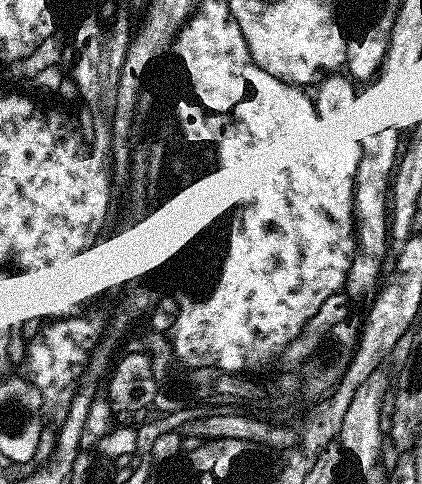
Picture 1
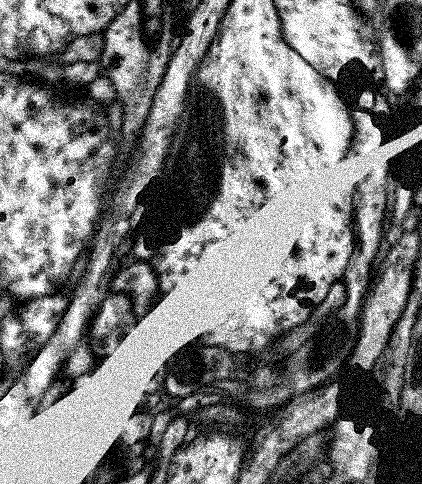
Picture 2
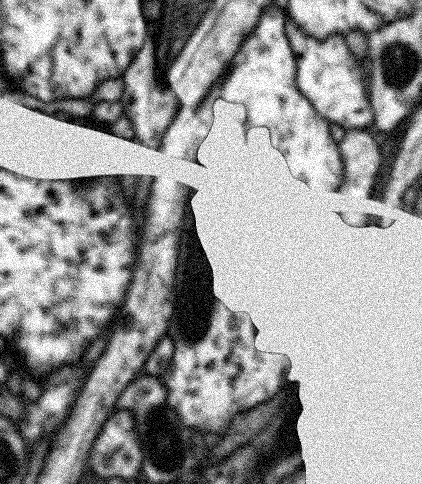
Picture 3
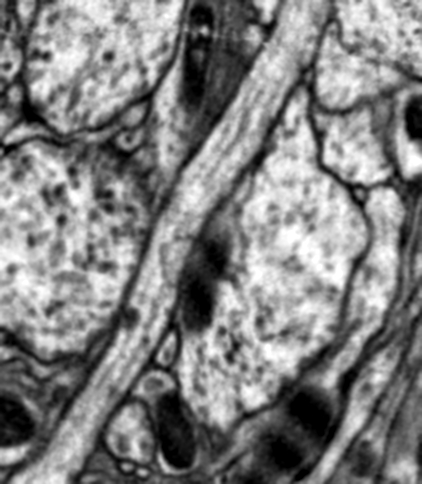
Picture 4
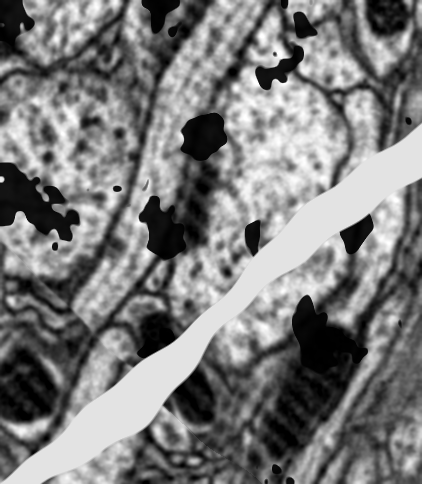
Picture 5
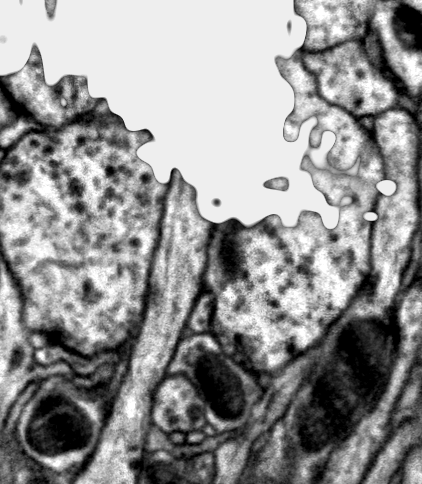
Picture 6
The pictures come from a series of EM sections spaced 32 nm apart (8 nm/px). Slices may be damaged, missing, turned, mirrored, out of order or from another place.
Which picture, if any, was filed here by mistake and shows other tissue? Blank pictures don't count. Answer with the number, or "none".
none

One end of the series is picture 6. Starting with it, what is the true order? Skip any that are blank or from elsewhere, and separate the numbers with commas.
6, 5, 4, 3, 2, 1

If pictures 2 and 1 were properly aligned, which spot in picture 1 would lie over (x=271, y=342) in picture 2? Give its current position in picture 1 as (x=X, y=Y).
(x=265, y=357)

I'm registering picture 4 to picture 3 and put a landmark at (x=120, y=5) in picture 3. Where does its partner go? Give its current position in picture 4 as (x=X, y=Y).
(x=155, y=18)

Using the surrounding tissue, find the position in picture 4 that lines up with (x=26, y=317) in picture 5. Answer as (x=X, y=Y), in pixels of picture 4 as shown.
(x=12, y=367)

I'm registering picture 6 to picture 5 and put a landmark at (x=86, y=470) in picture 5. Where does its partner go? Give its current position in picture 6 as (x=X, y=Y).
(x=102, y=469)

